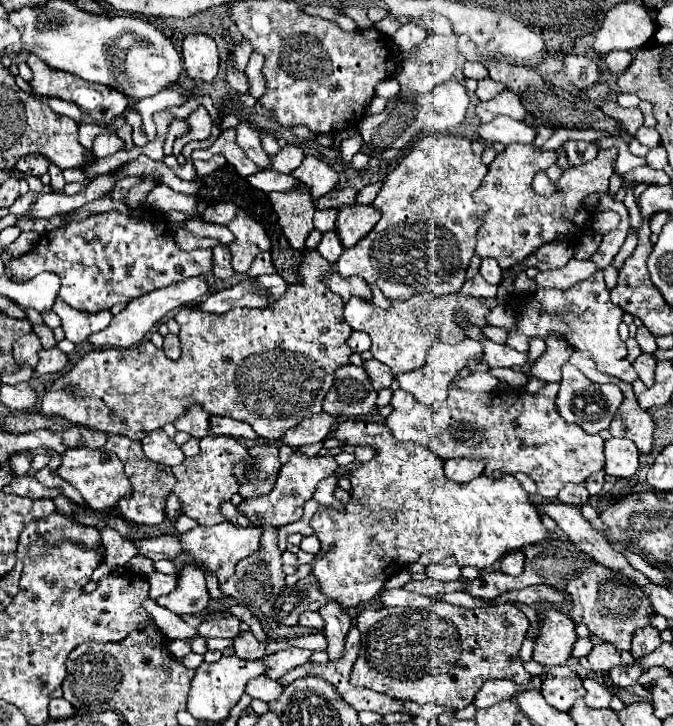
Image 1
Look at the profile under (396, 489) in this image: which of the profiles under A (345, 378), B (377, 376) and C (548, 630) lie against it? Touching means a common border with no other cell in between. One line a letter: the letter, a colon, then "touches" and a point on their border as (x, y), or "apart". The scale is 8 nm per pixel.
A: touches (347, 417)
B: apart
C: apart

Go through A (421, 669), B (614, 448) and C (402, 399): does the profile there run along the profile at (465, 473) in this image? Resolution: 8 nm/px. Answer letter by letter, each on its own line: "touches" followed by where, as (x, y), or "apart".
A: apart
B: apart
C: touches (469, 457)

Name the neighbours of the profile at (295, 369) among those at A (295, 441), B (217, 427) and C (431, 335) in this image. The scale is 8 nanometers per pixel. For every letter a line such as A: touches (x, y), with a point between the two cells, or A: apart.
A: touches (298, 424)
B: touches (239, 420)
C: touches (344, 317)

